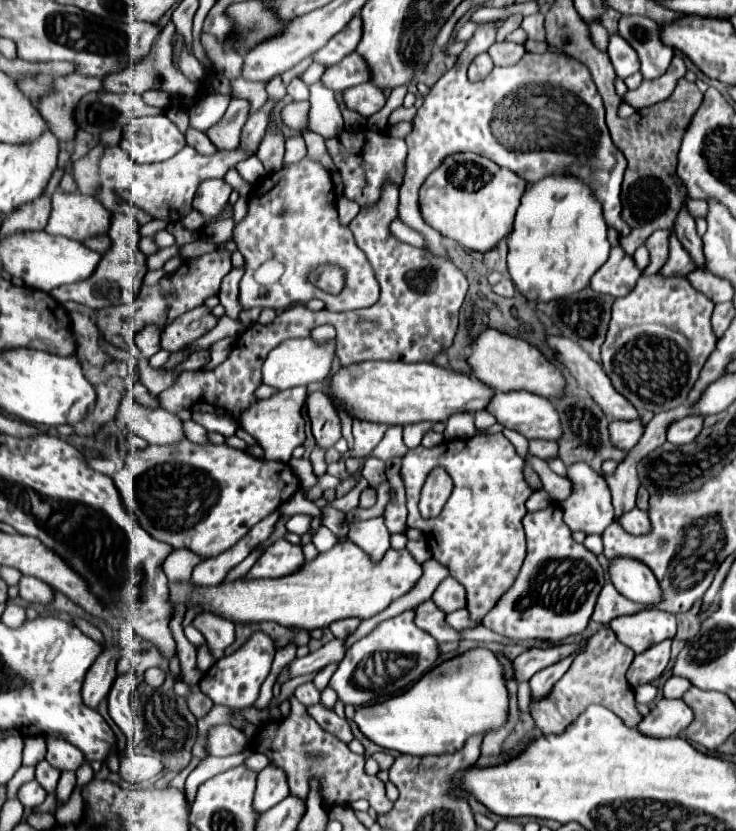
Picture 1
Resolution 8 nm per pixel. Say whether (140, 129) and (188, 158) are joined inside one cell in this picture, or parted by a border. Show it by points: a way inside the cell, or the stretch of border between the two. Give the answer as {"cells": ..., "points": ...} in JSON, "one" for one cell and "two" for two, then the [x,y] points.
{"cells":"two","points":[[126,126],[120,146],[140,164],[153,164],[169,160],[187,145]]}

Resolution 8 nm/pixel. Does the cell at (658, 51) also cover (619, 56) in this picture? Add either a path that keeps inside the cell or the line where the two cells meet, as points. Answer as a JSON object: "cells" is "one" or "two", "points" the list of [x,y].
{"cells":"two","points":[[618,33],[636,50],[636,54],[638,54],[640,59],[640,71]]}

